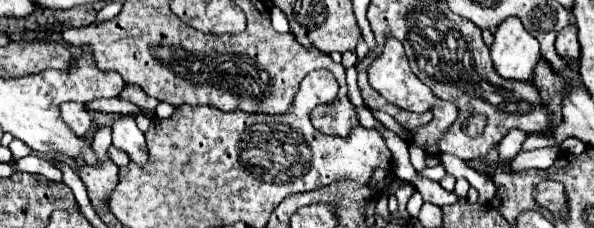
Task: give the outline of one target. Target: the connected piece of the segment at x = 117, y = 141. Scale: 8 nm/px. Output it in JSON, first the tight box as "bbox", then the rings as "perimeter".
{"bbox":[112,117,148,167],"perimeter":[[[120,117],[112,125],[112,145],[126,151],[130,161],[144,167],[148,163],[148,149],[144,133],[138,129],[134,117]]]}

